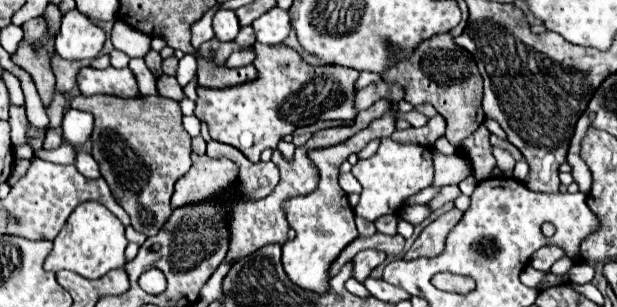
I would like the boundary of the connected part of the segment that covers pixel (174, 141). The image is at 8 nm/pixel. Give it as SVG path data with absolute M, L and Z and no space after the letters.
M104 94L74 96L70 106L96 114L92 156L100 166L102 178L108 182L118 204L130 214L132 228L146 236L156 236L172 214L170 198L174 184L190 168L190 136L180 124L180 104L162 96L118 98Z

